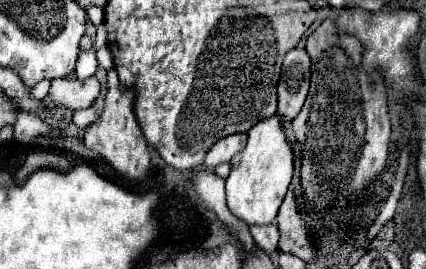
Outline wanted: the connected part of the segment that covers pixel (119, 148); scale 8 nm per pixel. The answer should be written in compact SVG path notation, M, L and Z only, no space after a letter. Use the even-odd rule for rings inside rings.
M111 68L107 72L107 96L105 96L105 108L101 116L85 130L85 146L99 152L119 174L127 178L143 178L149 170L149 150L147 140L137 124L135 112L135 92L129 88L121 88L117 70Z

